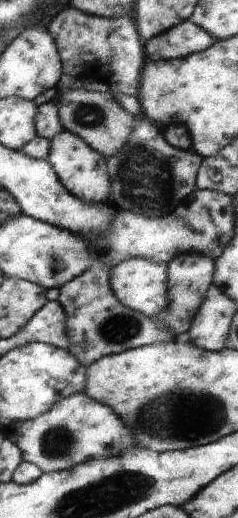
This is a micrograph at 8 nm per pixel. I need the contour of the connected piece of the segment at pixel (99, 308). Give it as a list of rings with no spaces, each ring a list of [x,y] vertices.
[[[97,261],[80,276],[59,288],[57,300],[65,312],[69,351],[85,367],[108,355],[173,339],[159,326],[156,318],[148,318],[145,314],[124,306],[116,298],[110,284],[111,268],[112,266]]]

